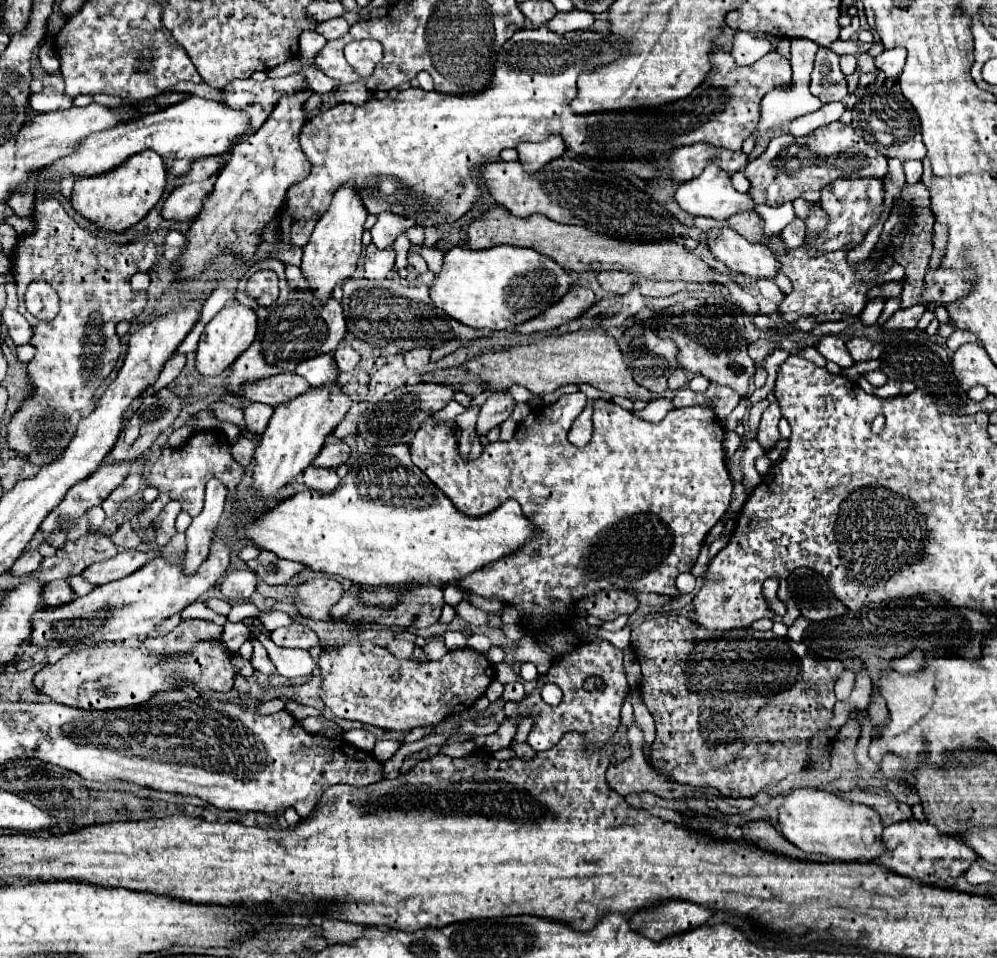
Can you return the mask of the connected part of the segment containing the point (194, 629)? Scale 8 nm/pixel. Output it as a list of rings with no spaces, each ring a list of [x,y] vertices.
[[[181,620],[169,634],[145,640],[145,648],[155,654],[187,652],[197,640],[221,640],[223,626],[205,620]]]

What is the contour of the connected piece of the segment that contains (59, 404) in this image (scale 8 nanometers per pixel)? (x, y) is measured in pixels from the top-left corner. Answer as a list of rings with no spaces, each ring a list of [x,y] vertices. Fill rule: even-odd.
[[[37,198],[35,210],[31,216],[33,216],[33,232],[17,238],[17,246],[11,254],[11,272],[17,284],[19,312],[27,318],[27,322],[35,330],[31,344],[37,348],[37,352],[35,352],[35,358],[27,366],[31,380],[35,384],[35,394],[11,418],[7,426],[7,442],[11,450],[25,454],[33,464],[41,466],[41,464],[47,464],[53,456],[57,456],[67,446],[69,438],[75,434],[79,418],[83,414],[93,412],[95,392],[103,384],[103,380],[109,376],[109,372],[113,370],[119,358],[119,352],[121,352],[121,342],[115,332],[117,322],[137,318],[147,304],[145,292],[133,292],[129,286],[129,280],[137,272],[149,274],[159,258],[159,250],[157,250],[157,244],[151,240],[115,244],[115,242],[95,236],[93,232],[79,226],[71,218],[57,198]],[[33,280],[43,280],[51,284],[51,288],[59,294],[59,302],[61,302],[59,314],[49,322],[43,322],[31,316],[25,308],[23,296],[25,296],[27,286]]]

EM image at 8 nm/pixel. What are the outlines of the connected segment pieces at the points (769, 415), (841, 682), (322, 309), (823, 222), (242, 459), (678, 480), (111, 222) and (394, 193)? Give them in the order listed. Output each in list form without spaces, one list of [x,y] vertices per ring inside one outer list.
[[[771,402],[769,408],[763,412],[763,418],[761,418],[761,424],[759,424],[759,432],[757,432],[757,442],[765,450],[769,450],[779,440],[779,430],[777,430],[779,418],[781,418],[781,410],[779,410],[779,406],[775,402]]]
[[[845,670],[845,672],[839,676],[837,684],[835,684],[835,694],[837,694],[837,698],[839,698],[839,700],[847,700],[847,696],[849,696],[851,690],[853,690],[853,686],[855,686],[855,674],[849,672],[849,670]]]
[[[285,266],[277,268],[275,274],[279,276],[281,294],[279,294],[277,302],[271,306],[261,306],[255,298],[251,298],[247,294],[245,284],[247,284],[249,276],[247,278],[243,276],[239,280],[237,302],[251,306],[257,312],[257,338],[229,366],[229,374],[227,374],[225,384],[223,384],[223,388],[229,394],[235,394],[239,390],[239,386],[245,382],[263,380],[263,378],[283,374],[283,372],[295,372],[295,368],[297,368],[297,364],[301,364],[301,360],[309,360],[309,358],[319,356],[319,354],[335,352],[347,334],[343,308],[341,308],[339,300],[329,296],[329,300],[325,300],[325,304],[321,304],[317,298],[313,298],[311,290],[295,290],[295,288],[287,286]]]
[[[813,206],[811,208],[811,214],[809,214],[809,218],[807,218],[807,230],[811,230],[811,232],[823,232],[825,230],[825,226],[829,224],[829,216],[825,216],[825,210],[821,208],[821,206]]]
[[[239,436],[237,440],[231,442],[231,454],[233,458],[241,464],[241,466],[249,466],[253,460],[253,452],[255,452],[255,442],[247,440],[245,436]]]
[[[575,392],[575,394],[565,394],[561,396],[553,406],[537,406],[537,408],[531,408],[529,416],[525,420],[519,422],[517,430],[515,430],[515,436],[509,440],[509,442],[491,442],[483,454],[477,458],[477,460],[471,460],[471,462],[465,462],[461,460],[459,452],[457,452],[457,442],[455,442],[455,434],[451,434],[451,428],[455,428],[455,424],[449,424],[449,422],[433,422],[431,418],[425,420],[421,424],[421,428],[415,432],[415,438],[413,442],[409,444],[409,450],[411,450],[411,458],[413,458],[413,464],[435,484],[439,486],[447,498],[455,504],[455,508],[459,508],[459,512],[467,514],[467,516],[483,516],[485,512],[491,512],[495,510],[499,504],[503,504],[505,500],[509,498],[515,498],[521,508],[523,508],[523,514],[531,518],[531,522],[535,526],[541,528],[541,534],[543,536],[537,536],[533,538],[531,542],[525,544],[525,548],[521,548],[515,556],[507,556],[495,564],[489,564],[485,566],[483,570],[477,570],[475,574],[467,576],[463,582],[461,582],[461,588],[463,590],[471,590],[479,596],[497,596],[513,606],[517,606],[521,612],[523,612],[523,618],[527,620],[527,626],[521,626],[523,630],[533,630],[533,638],[539,640],[541,636],[553,632],[553,630],[571,630],[571,624],[567,624],[565,620],[559,620],[559,614],[573,602],[577,602],[581,596],[589,596],[597,590],[611,590],[611,588],[617,588],[617,590],[637,590],[637,592],[655,592],[655,594],[667,594],[667,596],[675,596],[679,594],[677,586],[675,586],[675,578],[683,572],[689,572],[699,556],[699,548],[707,536],[707,532],[723,518],[723,514],[727,512],[729,508],[729,500],[731,500],[731,490],[733,490],[733,480],[725,468],[725,450],[723,450],[723,440],[725,440],[725,430],[721,426],[721,422],[717,420],[717,416],[713,414],[713,410],[709,406],[691,406],[691,408],[675,408],[671,412],[667,412],[667,416],[657,422],[657,424],[651,424],[647,420],[641,420],[639,416],[635,416],[633,412],[617,406],[615,402],[611,400],[593,400],[593,436],[591,436],[591,442],[583,448],[577,448],[569,442],[567,434],[571,430],[571,424],[575,422],[575,418],[583,412],[583,408],[587,406],[587,396],[583,392]]]
[[[145,150],[139,156],[131,156],[131,160],[125,160],[125,164],[103,172],[101,176],[75,178],[71,204],[75,212],[83,214],[99,228],[121,232],[147,216],[147,212],[161,200],[165,184],[167,168],[163,164],[163,158],[153,150]]]
[[[541,24],[541,28],[521,28],[501,46],[501,52],[495,60],[493,78],[489,86],[477,94],[449,96],[435,90],[427,92],[423,88],[405,88],[397,92],[395,98],[369,98],[365,106],[337,104],[325,112],[315,114],[311,120],[305,122],[299,136],[301,150],[311,162],[311,172],[305,180],[293,184],[293,188],[289,188],[287,192],[287,200],[279,212],[281,242],[305,246],[315,222],[321,214],[325,214],[333,192],[345,182],[357,184],[365,208],[371,214],[393,212],[405,218],[413,218],[417,226],[423,228],[439,228],[443,224],[451,224],[467,214],[479,200],[481,186],[477,184],[477,166],[481,166],[483,160],[495,160],[505,148],[517,148],[517,144],[523,142],[541,142],[551,134],[559,134],[565,140],[567,150],[575,156],[587,156],[599,160],[601,164],[631,156],[661,156],[673,152],[679,146],[691,146],[695,142],[705,142],[727,150],[741,150],[743,142],[749,138],[759,122],[759,102],[767,94],[767,88],[785,88],[791,82],[791,64],[781,54],[769,52],[751,66],[737,66],[731,52],[715,44],[709,54],[713,66],[709,76],[683,100],[675,100],[655,108],[573,114],[569,110],[569,104],[577,96],[579,74],[611,64],[613,60],[623,56],[625,48],[625,38],[615,34],[583,30],[577,32],[573,38],[567,38],[551,32],[547,24]]]

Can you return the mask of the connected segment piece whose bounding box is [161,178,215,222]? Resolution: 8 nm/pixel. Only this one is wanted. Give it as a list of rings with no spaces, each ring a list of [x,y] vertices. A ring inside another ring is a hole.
[[[207,178],[203,182],[189,182],[189,184],[181,184],[179,188],[175,188],[169,198],[163,204],[163,216],[169,220],[191,220],[197,216],[197,212],[201,212],[203,208],[203,200],[213,192],[213,178]]]

